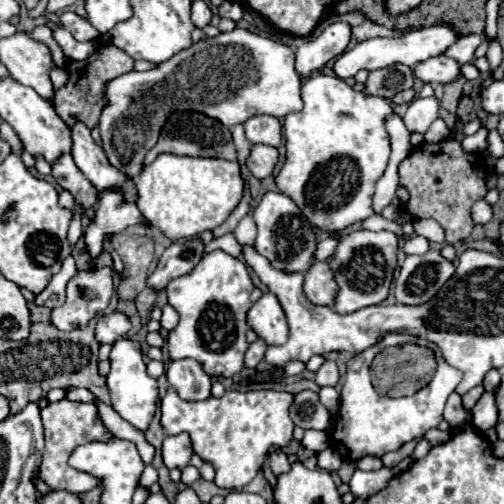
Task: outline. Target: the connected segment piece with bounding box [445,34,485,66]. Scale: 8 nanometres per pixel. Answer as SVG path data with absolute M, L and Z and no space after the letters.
M485 34L461 36L455 44L451 44L451 46L445 50L445 56L447 56L447 58L453 58L453 60L459 62L461 66L463 66L463 64L469 64L471 58L473 58L475 48L483 42L483 38L485 38Z

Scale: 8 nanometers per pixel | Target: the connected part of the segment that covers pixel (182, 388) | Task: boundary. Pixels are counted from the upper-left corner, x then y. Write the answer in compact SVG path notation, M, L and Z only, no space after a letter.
M193 358L173 360L167 368L167 380L183 400L205 400L211 396L211 376Z

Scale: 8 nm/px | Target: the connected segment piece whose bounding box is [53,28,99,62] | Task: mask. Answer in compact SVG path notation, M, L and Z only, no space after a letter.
M59 28L53 32L53 38L57 40L57 44L61 46L63 54L67 60L75 60L75 62L81 62L85 58L89 58L89 54L93 54L93 50L97 50L97 42L79 42L75 40L65 28Z

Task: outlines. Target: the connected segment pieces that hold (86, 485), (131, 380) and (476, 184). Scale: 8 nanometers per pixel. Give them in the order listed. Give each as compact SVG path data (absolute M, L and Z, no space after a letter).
M59 400L55 404L49 404L41 410L41 420L45 426L45 452L43 452L43 462L39 470L39 478L51 488L51 490L65 490L65 492L75 492L83 494L101 484L101 478L89 474L89 472L79 472L69 466L69 456L77 446L89 444L89 442L109 442L113 434L107 430L103 420L99 418L99 410L95 402L69 402L69 400Z
M121 338L113 344L109 360L111 360L111 372L107 374L107 386L111 392L113 410L119 412L121 418L125 418L137 430L145 430L155 414L155 402L159 390L157 390L157 380L153 380L145 370L141 344L129 338Z
M447 138L439 144L421 144L409 152L399 164L399 186L409 190L405 212L413 220L433 218L445 230L445 242L457 244L469 238L473 230L471 206L487 194L487 166L481 154L471 154L461 148L459 140Z

